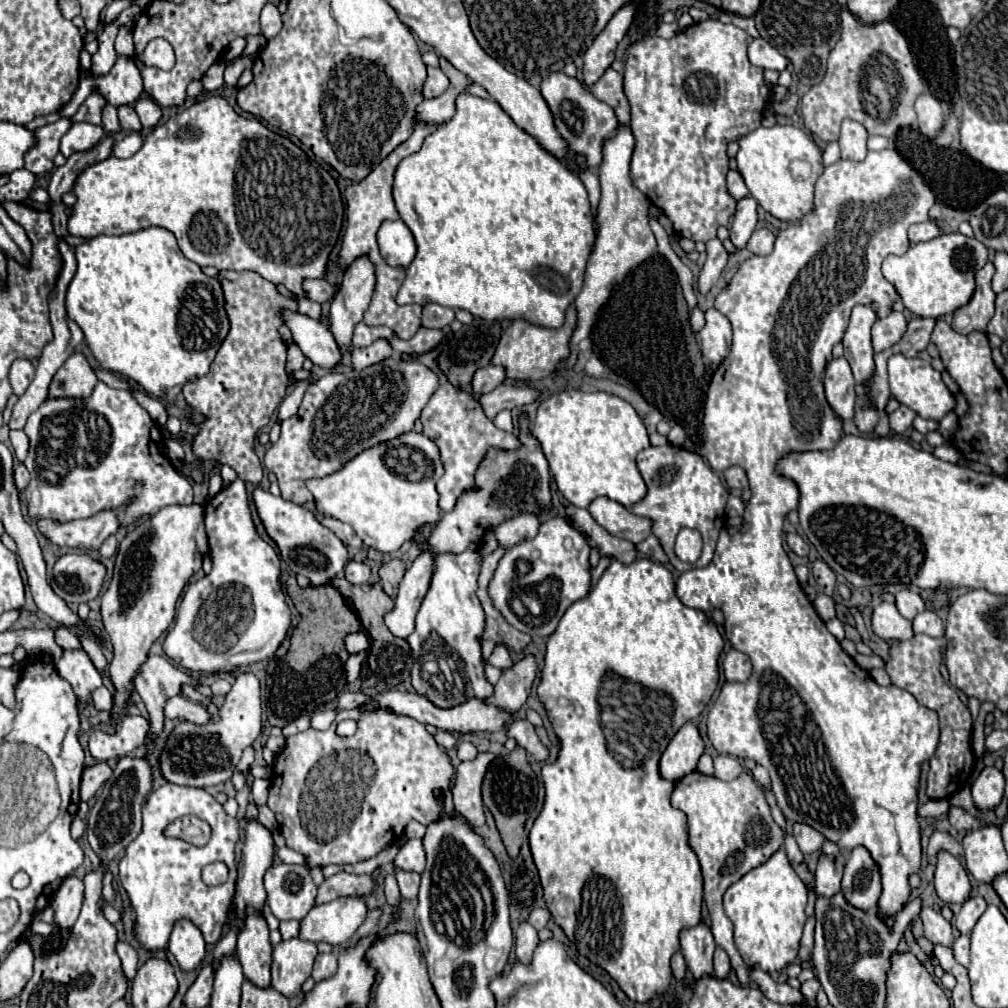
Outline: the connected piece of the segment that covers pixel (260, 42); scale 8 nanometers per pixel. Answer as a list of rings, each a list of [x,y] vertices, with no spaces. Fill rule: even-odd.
[[[263,35],[247,36],[246,37],[246,47],[243,51],[245,56],[257,56],[260,48],[265,47],[267,40]]]

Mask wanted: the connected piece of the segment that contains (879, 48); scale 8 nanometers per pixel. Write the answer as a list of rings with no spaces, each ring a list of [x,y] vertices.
[[[847,8],[841,12],[841,20],[843,20],[843,34],[841,34],[841,40],[835,44],[835,48],[829,54],[827,72],[825,72],[823,80],[819,84],[811,86],[809,92],[803,94],[803,98],[801,98],[801,118],[803,118],[805,128],[813,136],[821,138],[823,142],[833,142],[833,140],[839,140],[839,126],[841,126],[843,118],[863,124],[869,134],[879,134],[879,136],[887,136],[887,138],[895,136],[897,130],[903,126],[915,126],[915,122],[917,122],[915,100],[921,94],[925,94],[927,88],[917,72],[907,38],[891,22],[883,21],[869,26],[869,24],[859,22]]]

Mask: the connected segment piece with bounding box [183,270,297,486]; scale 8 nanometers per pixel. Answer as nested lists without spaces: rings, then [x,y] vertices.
[[[225,270],[219,274],[219,280],[225,292],[225,310],[231,330],[217,350],[209,374],[185,384],[183,396],[193,412],[207,416],[207,420],[199,424],[193,452],[203,460],[217,460],[231,466],[245,484],[255,486],[263,476],[261,462],[253,450],[255,436],[259,428],[271,420],[287,392],[287,346],[277,332],[283,324],[279,308],[297,310],[297,302],[281,296],[277,288],[257,272]]]

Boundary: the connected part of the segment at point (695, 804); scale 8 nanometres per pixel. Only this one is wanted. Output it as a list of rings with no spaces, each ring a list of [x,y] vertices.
[[[691,772],[675,782],[675,790],[671,794],[671,806],[679,808],[687,814],[689,820],[689,844],[695,850],[701,870],[703,870],[703,882],[705,882],[705,894],[703,900],[707,904],[707,910],[711,914],[711,930],[715,936],[715,942],[729,954],[731,966],[737,972],[737,978],[743,984],[755,982],[759,984],[759,990],[765,992],[765,996],[779,1004],[801,1004],[803,996],[799,990],[791,988],[789,984],[777,984],[767,972],[763,970],[751,970],[741,960],[735,942],[733,942],[733,924],[725,916],[723,910],[723,894],[725,890],[735,884],[741,876],[745,876],[749,870],[761,866],[767,862],[785,840],[785,832],[773,822],[767,800],[753,780],[751,774],[741,774],[733,782],[723,782],[715,776],[705,776],[701,772]]]

